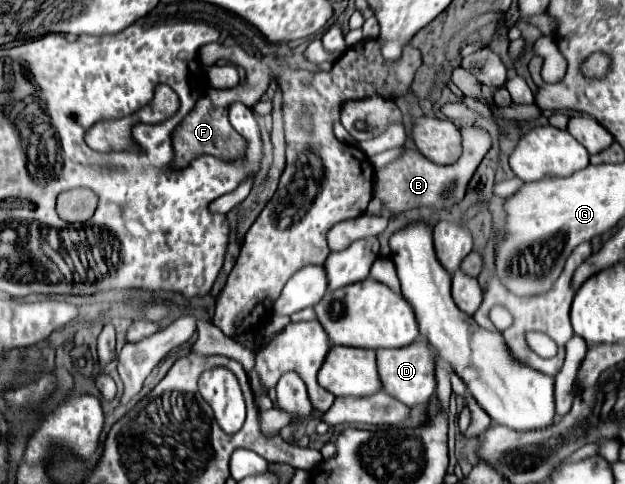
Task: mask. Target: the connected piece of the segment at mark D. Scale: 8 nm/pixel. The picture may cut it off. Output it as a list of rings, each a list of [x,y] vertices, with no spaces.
[[[422,340],[412,342],[404,348],[396,348],[396,350],[386,350],[386,348],[376,350],[376,364],[378,364],[378,376],[382,382],[382,390],[386,390],[386,394],[398,398],[406,406],[426,404],[430,396],[434,396],[436,392],[434,360],[436,360],[436,354]]]

